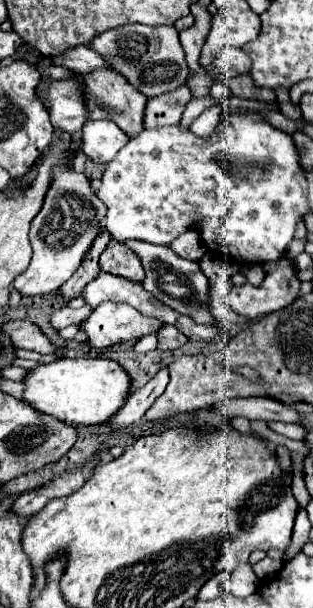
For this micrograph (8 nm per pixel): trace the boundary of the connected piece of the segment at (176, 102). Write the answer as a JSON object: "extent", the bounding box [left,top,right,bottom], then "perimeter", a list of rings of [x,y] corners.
{"extent":[144,86,190,130],"perimeter":[[[180,86],[164,96],[156,96],[148,100],[146,112],[144,112],[144,126],[148,130],[152,128],[162,128],[162,126],[176,126],[180,124],[182,112],[186,104],[190,102],[190,90],[188,86]]]}

